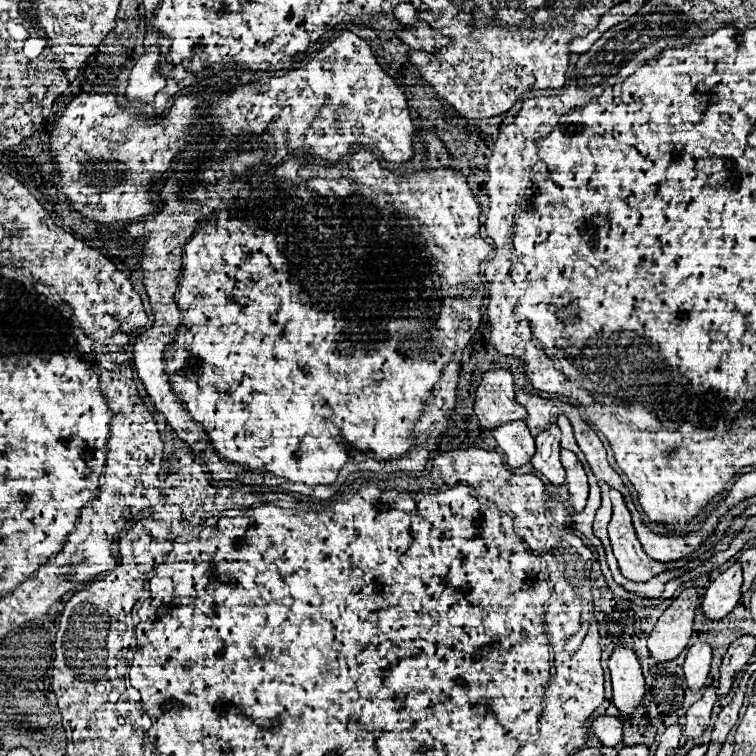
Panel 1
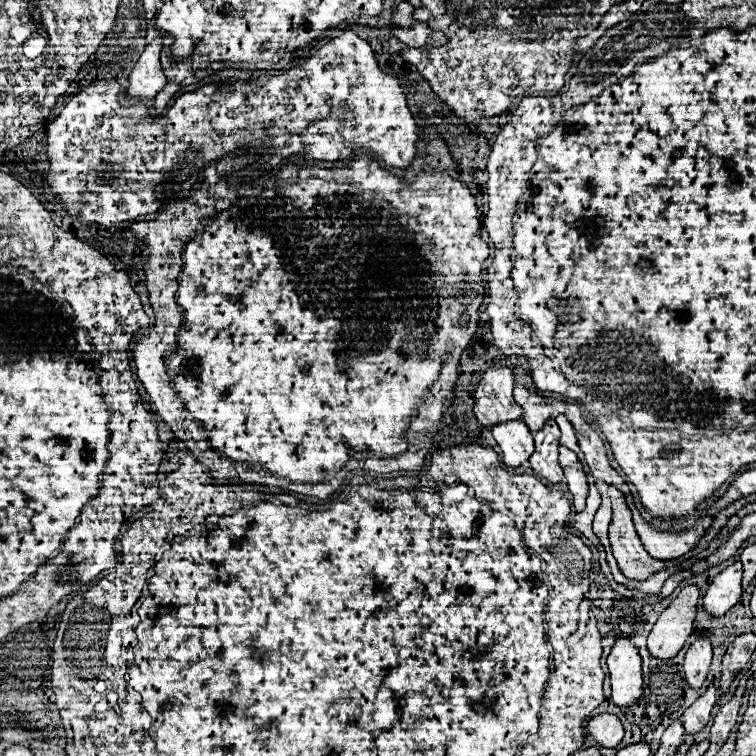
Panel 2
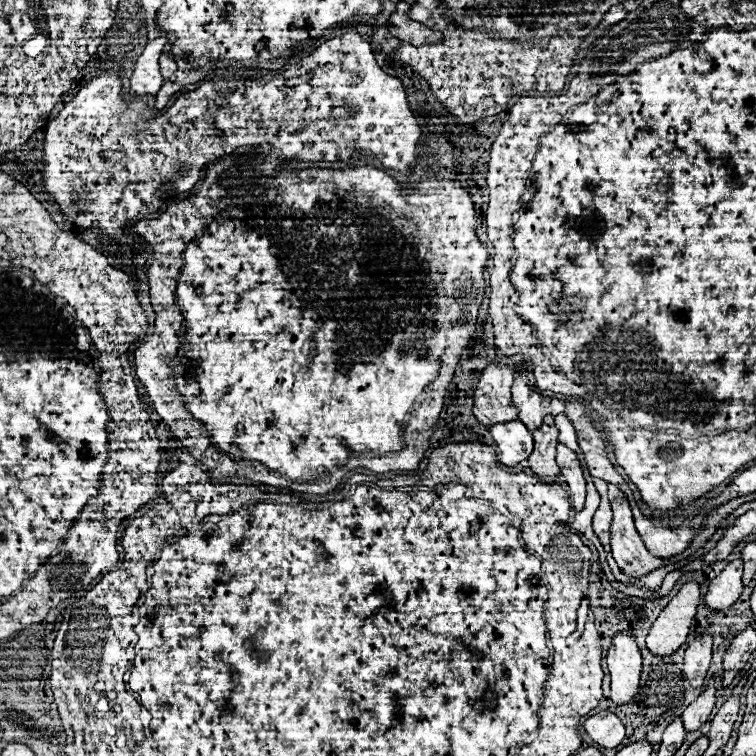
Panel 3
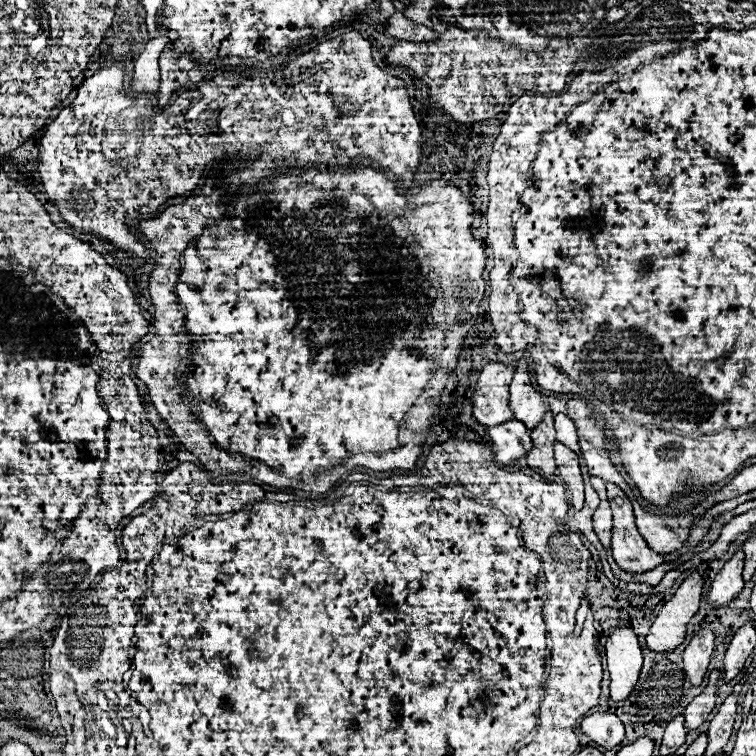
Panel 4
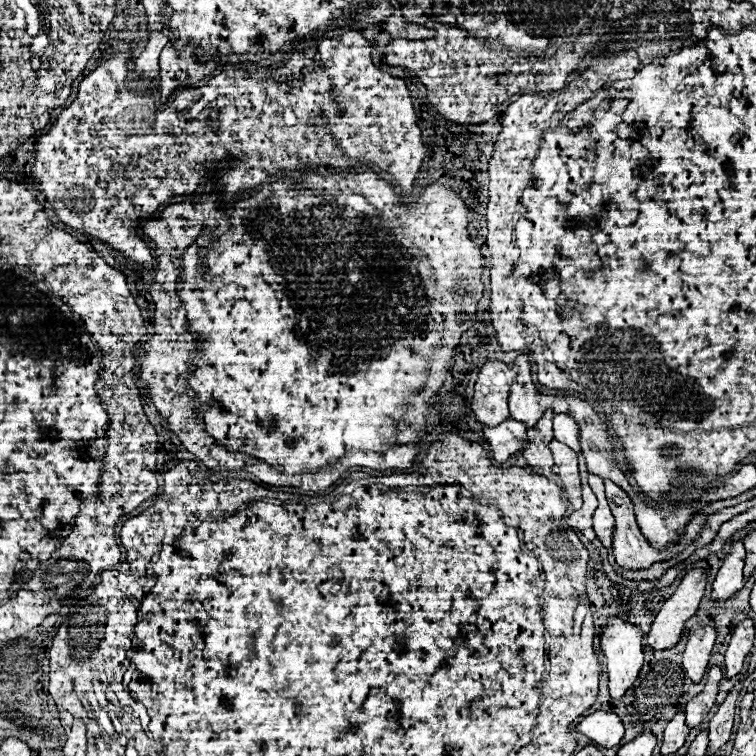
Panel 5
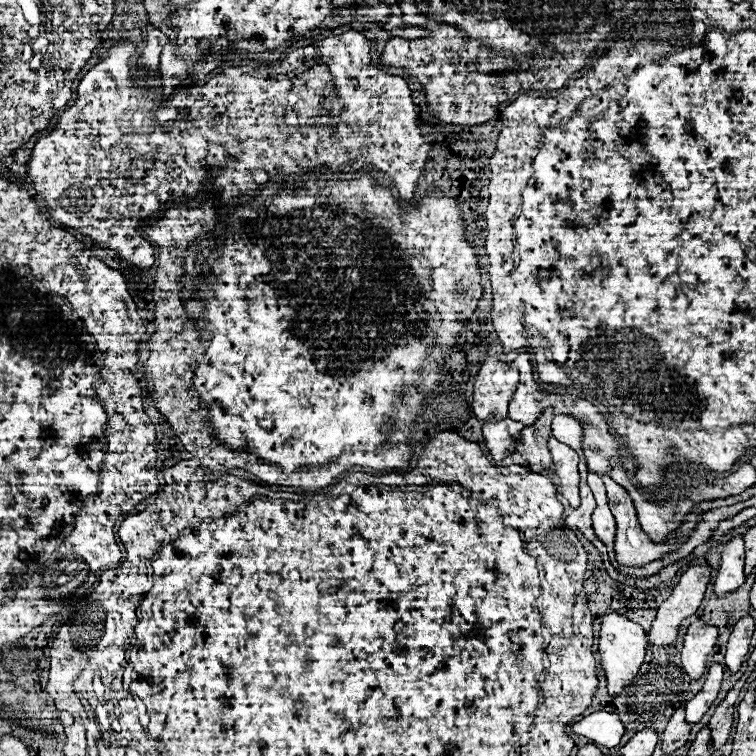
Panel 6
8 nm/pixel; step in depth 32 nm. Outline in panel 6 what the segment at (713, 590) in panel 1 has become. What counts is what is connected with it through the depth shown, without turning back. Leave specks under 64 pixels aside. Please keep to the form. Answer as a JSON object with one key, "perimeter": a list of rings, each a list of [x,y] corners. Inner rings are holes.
{"perimeter":[[[734,536],[722,548],[714,592],[720,596],[734,592],[736,588],[744,584],[744,580],[746,580],[744,576],[744,540],[742,536]]]}

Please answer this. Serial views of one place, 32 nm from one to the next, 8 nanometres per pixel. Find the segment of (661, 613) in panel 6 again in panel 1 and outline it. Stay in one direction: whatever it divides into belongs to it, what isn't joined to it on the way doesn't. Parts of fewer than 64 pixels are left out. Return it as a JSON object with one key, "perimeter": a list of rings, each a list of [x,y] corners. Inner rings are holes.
{"perimeter":[[[686,588],[668,610],[658,618],[654,630],[648,636],[650,656],[658,662],[674,660],[688,644],[692,634],[692,622],[698,608],[696,588]]]}

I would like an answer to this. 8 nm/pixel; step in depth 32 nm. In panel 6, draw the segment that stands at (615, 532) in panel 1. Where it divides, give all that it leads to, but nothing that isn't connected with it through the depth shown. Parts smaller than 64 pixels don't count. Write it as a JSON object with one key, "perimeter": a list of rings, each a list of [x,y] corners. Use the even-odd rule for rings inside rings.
{"perimeter":[[[602,476],[602,480],[604,480],[606,492],[608,492],[610,510],[612,510],[614,518],[616,518],[616,544],[614,544],[614,548],[616,548],[616,560],[618,560],[618,564],[624,564],[624,566],[644,566],[644,564],[648,564],[648,562],[654,562],[654,560],[662,558],[664,554],[668,554],[670,550],[674,550],[674,548],[672,548],[674,544],[678,544],[682,538],[686,538],[686,534],[694,528],[698,516],[700,516],[702,512],[706,512],[706,502],[694,504],[692,510],[686,514],[684,522],[672,532],[670,538],[666,538],[664,542],[654,542],[654,540],[650,540],[650,536],[642,530],[642,526],[638,524],[636,510],[634,510],[634,504],[632,504],[630,494],[628,494],[622,486],[618,486],[610,476]],[[676,540],[678,540],[678,542],[676,542]]]}

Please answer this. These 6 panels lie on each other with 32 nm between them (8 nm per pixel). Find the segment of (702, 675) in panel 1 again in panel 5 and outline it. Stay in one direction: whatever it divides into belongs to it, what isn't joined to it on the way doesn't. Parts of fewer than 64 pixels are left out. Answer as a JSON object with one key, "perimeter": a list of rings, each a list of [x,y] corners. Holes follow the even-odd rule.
{"perimeter":[[[692,626],[688,630],[686,648],[682,652],[682,668],[692,682],[700,682],[700,678],[704,676],[714,642],[716,630],[710,626]]]}

